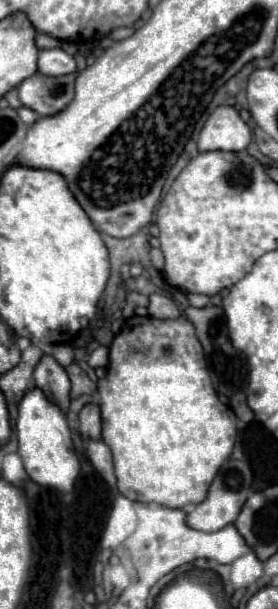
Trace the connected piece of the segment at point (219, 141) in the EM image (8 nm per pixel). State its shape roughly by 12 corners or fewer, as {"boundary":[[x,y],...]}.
{"boundary":[[220,105],[206,119],[200,151],[242,151],[252,141],[238,111]]}

